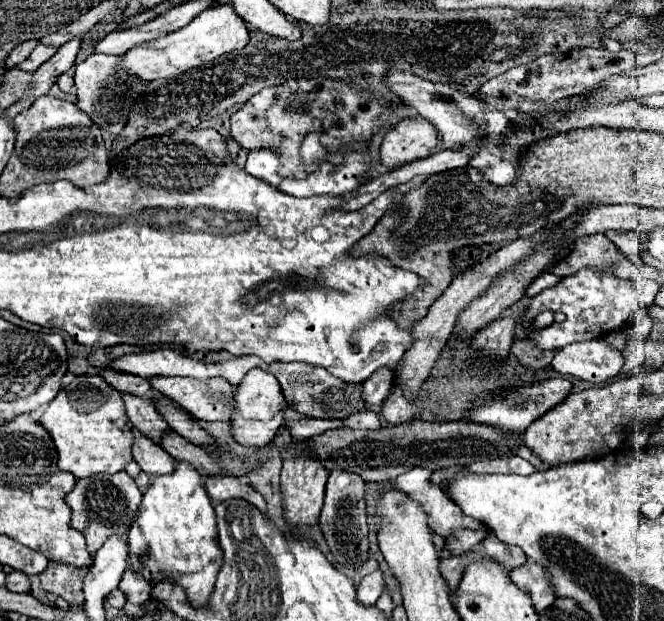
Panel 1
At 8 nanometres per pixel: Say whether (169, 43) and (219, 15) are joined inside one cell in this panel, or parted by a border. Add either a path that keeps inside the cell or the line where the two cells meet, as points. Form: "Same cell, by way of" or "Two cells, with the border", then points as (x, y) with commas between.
Same cell, by way of (193, 30)

